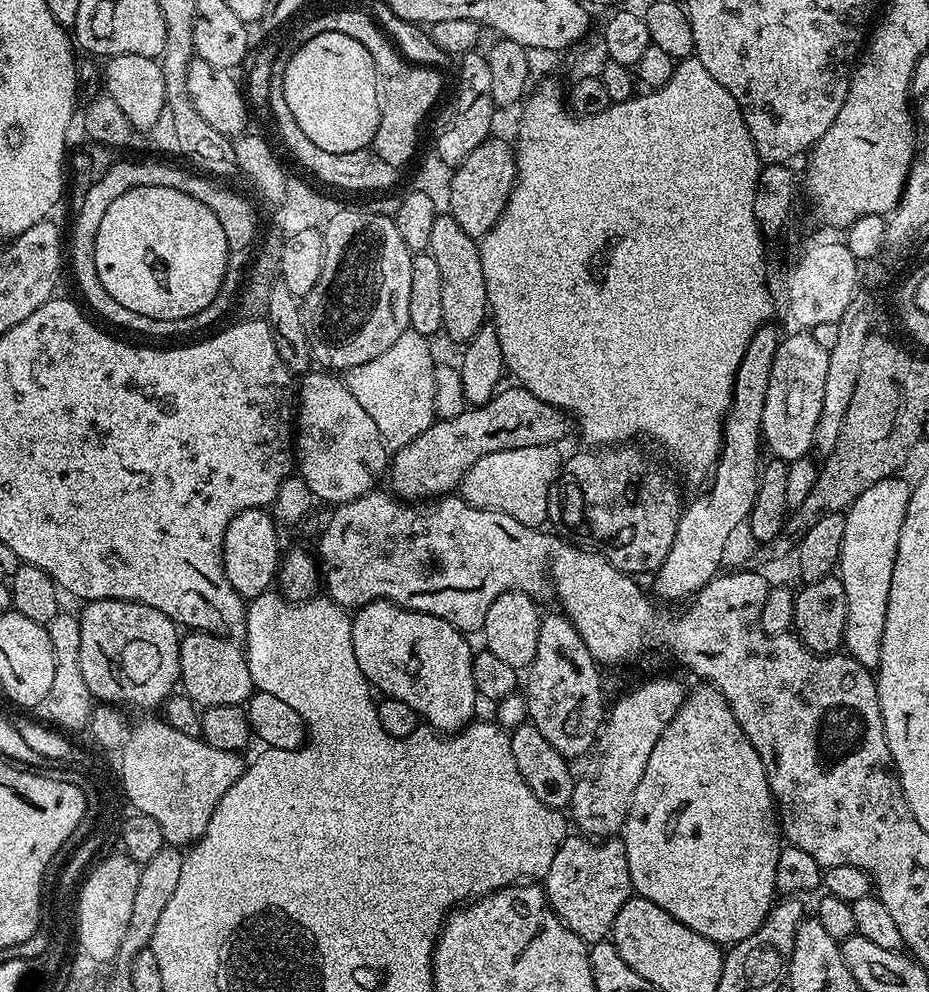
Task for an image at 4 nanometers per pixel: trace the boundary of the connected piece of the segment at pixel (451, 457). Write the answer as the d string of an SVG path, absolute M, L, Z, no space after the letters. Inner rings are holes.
M522 386L516 388L505 387L497 391L490 402L479 406L468 406L464 412L454 418L445 420L437 419L414 442L404 444L401 448L395 449L390 460L390 476L392 472L392 488L401 501L424 502L429 498L439 498L445 494L452 494L457 491L458 485L464 479L464 475L484 455L494 454L495 451L508 451L511 448L522 448L528 446L546 446L547 444L559 445L560 439L568 432L570 420L560 409L542 402L530 390Z

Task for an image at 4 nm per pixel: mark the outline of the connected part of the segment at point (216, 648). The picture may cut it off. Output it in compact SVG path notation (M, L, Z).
M192 630L187 635L180 641L179 683L183 695L204 710L214 706L243 705L254 691L245 649L237 641L216 636L213 632Z

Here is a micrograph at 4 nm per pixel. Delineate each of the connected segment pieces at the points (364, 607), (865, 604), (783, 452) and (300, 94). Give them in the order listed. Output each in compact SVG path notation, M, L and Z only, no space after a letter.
M375 600L362 604L352 616L354 658L358 658L358 670L362 670L369 685L377 693L384 692L380 694L385 697L406 702L406 706L414 706L421 721L441 734L460 731L477 715L478 697L472 669L474 648L468 645L468 640L469 637L459 632L450 622L434 618L425 612L411 612L409 608L400 608L391 600Z
M903 475L887 476L882 482L862 490L846 512L846 534L840 547L838 575L844 583L848 617L844 631L843 647L862 666L870 670L880 663L882 634L886 626L886 610L890 598L890 578L894 578L894 566L898 554L898 538L902 534L902 522L906 518L906 506L910 506L913 485L903 480Z
M810 332L785 335L775 352L771 367L770 385L763 406L761 437L775 459L801 460L813 447L813 434L822 412L823 395L826 394L829 354L818 345Z
M323 32L311 37L310 42L301 44L287 57L284 65L284 92L286 102L290 102L290 111L298 118L298 126L306 133L310 142L322 146L330 154L362 152L371 145L378 130L379 110L377 91L375 90L376 67L370 50L362 46L360 40L350 38L348 32Z

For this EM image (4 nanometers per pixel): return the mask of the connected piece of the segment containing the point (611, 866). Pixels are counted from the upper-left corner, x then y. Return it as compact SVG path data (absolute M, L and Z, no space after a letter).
M565 836L554 862L550 862L550 870L542 877L542 887L548 894L548 905L566 927L585 942L605 939L612 931L614 918L618 918L618 910L634 894L623 839Z

